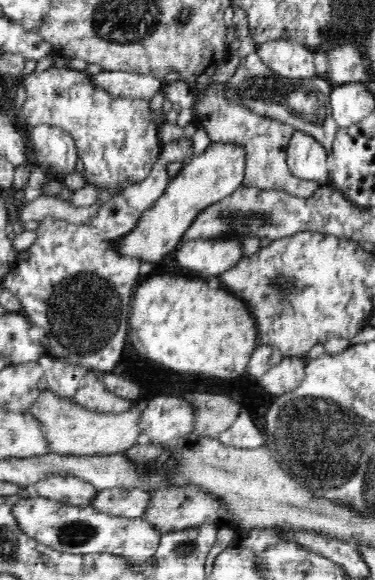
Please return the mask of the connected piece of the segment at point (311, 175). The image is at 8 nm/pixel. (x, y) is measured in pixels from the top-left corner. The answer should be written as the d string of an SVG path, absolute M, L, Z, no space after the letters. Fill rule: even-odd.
M294 131L286 147L286 162L296 177L317 182L320 186L329 185L329 159L330 154L315 137Z

